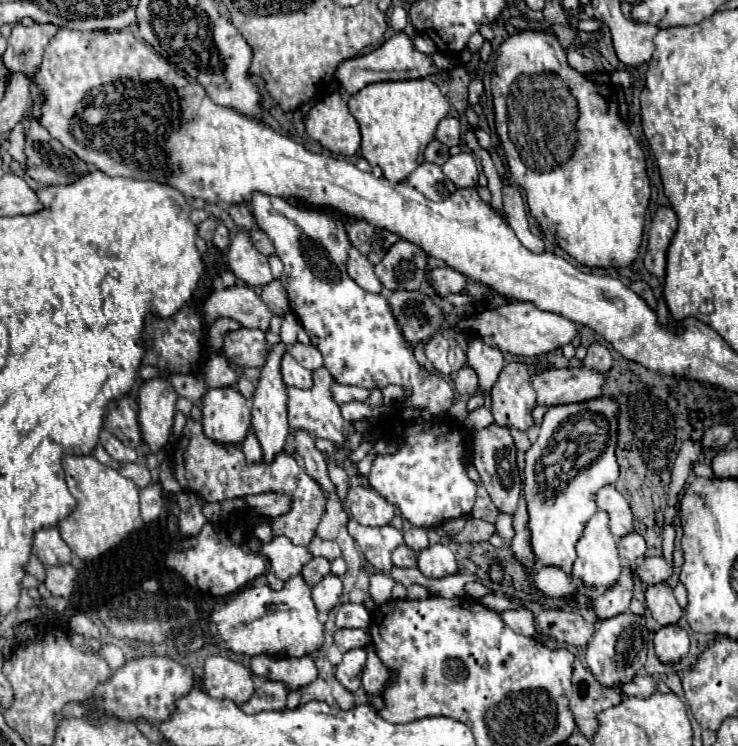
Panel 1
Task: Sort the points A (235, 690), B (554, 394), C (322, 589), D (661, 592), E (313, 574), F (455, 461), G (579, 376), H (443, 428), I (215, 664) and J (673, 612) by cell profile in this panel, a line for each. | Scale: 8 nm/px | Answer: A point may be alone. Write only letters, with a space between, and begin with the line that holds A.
A I
B G
C
D J
E
F H

